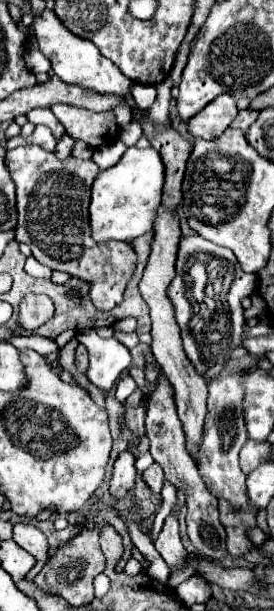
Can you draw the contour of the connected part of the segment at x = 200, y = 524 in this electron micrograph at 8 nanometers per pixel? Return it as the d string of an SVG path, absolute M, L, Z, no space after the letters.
M159 372L157 378L157 390L147 396L147 414L145 414L145 432L149 438L149 452L155 462L165 472L165 478L185 492L187 496L187 536L191 544L211 560L223 560L227 556L225 548L225 530L219 522L219 510L217 510L217 498L207 490L205 482L201 480L195 462L191 462L191 456L187 450L183 450L183 428L179 426L179 418L175 418L175 400L173 400L173 388L163 372Z

